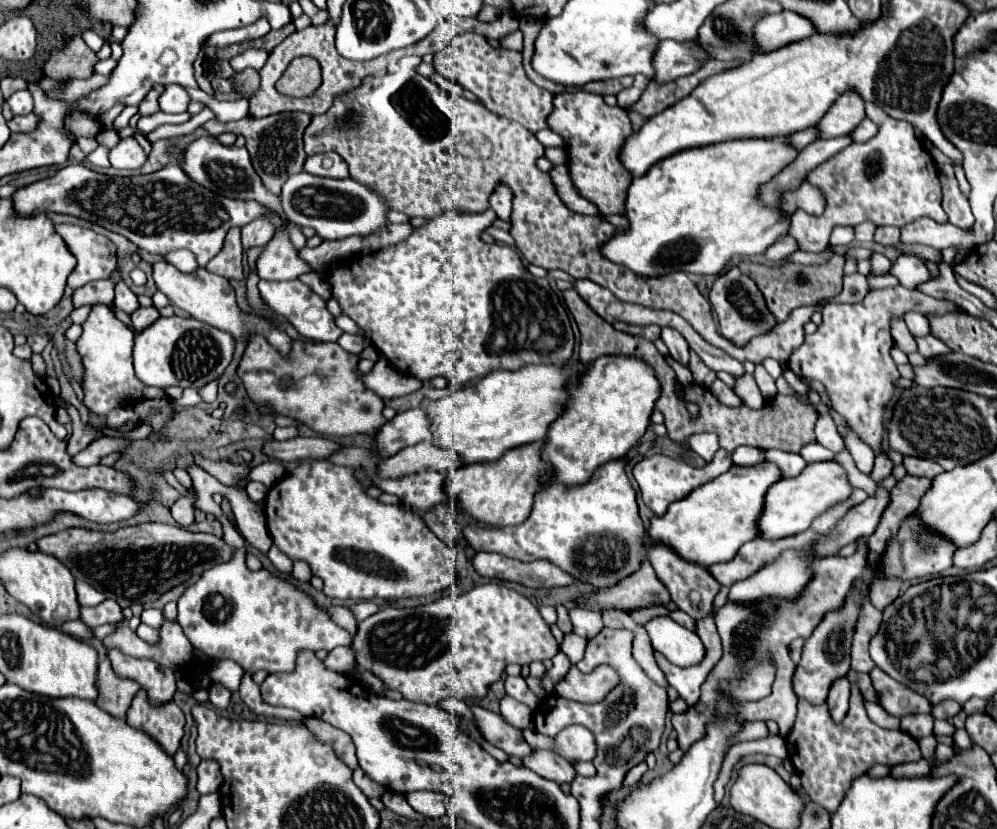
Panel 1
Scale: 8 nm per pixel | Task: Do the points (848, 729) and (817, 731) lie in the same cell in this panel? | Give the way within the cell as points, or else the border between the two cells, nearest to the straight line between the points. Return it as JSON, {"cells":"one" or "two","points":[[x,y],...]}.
{"cells":"one","points":[[831,729]]}

